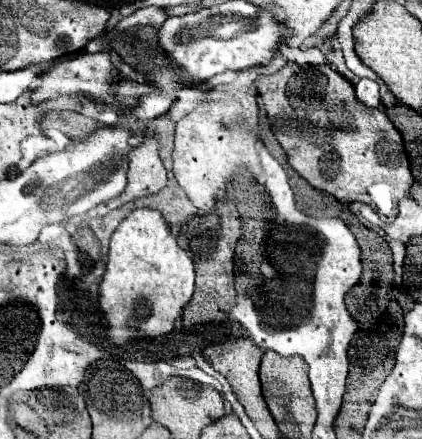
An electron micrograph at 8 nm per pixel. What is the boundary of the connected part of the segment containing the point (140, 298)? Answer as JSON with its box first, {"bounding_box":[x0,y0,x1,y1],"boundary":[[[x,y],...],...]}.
{"bounding_box":[98,208,194,346],"boundary":[[[150,208],[130,212],[112,234],[106,272],[98,290],[106,338],[116,346],[128,346],[144,338],[170,334],[192,292],[194,264],[178,246],[162,214]]]}

